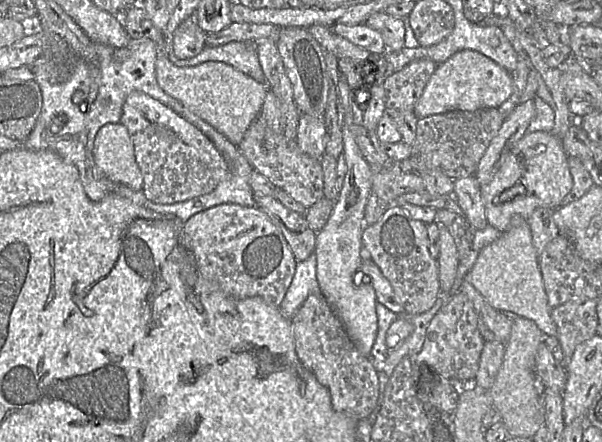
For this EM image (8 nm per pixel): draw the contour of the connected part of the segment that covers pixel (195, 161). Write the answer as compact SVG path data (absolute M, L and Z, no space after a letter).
M131 92L123 105L120 123L127 128L133 142L143 176L141 190L149 202L182 202L211 192L229 177L228 166L214 143L174 110L149 95Z

